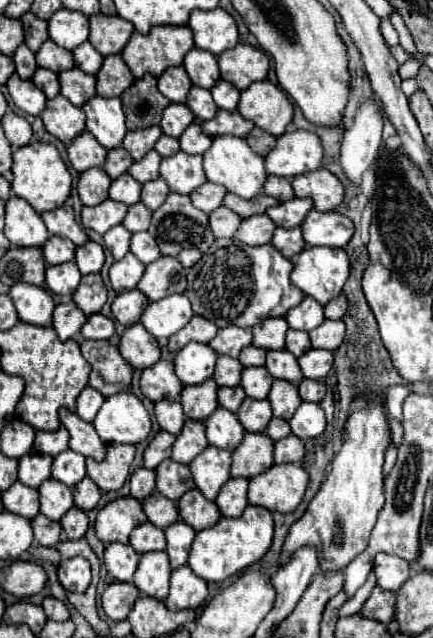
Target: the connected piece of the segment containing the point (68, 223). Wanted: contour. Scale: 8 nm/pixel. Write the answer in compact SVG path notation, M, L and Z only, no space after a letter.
M63 205L63 207L55 209L55 211L45 211L45 213L41 213L41 217L43 217L43 221L45 221L47 229L49 229L49 235L67 237L75 245L85 245L89 241L83 227L75 221L71 205Z

